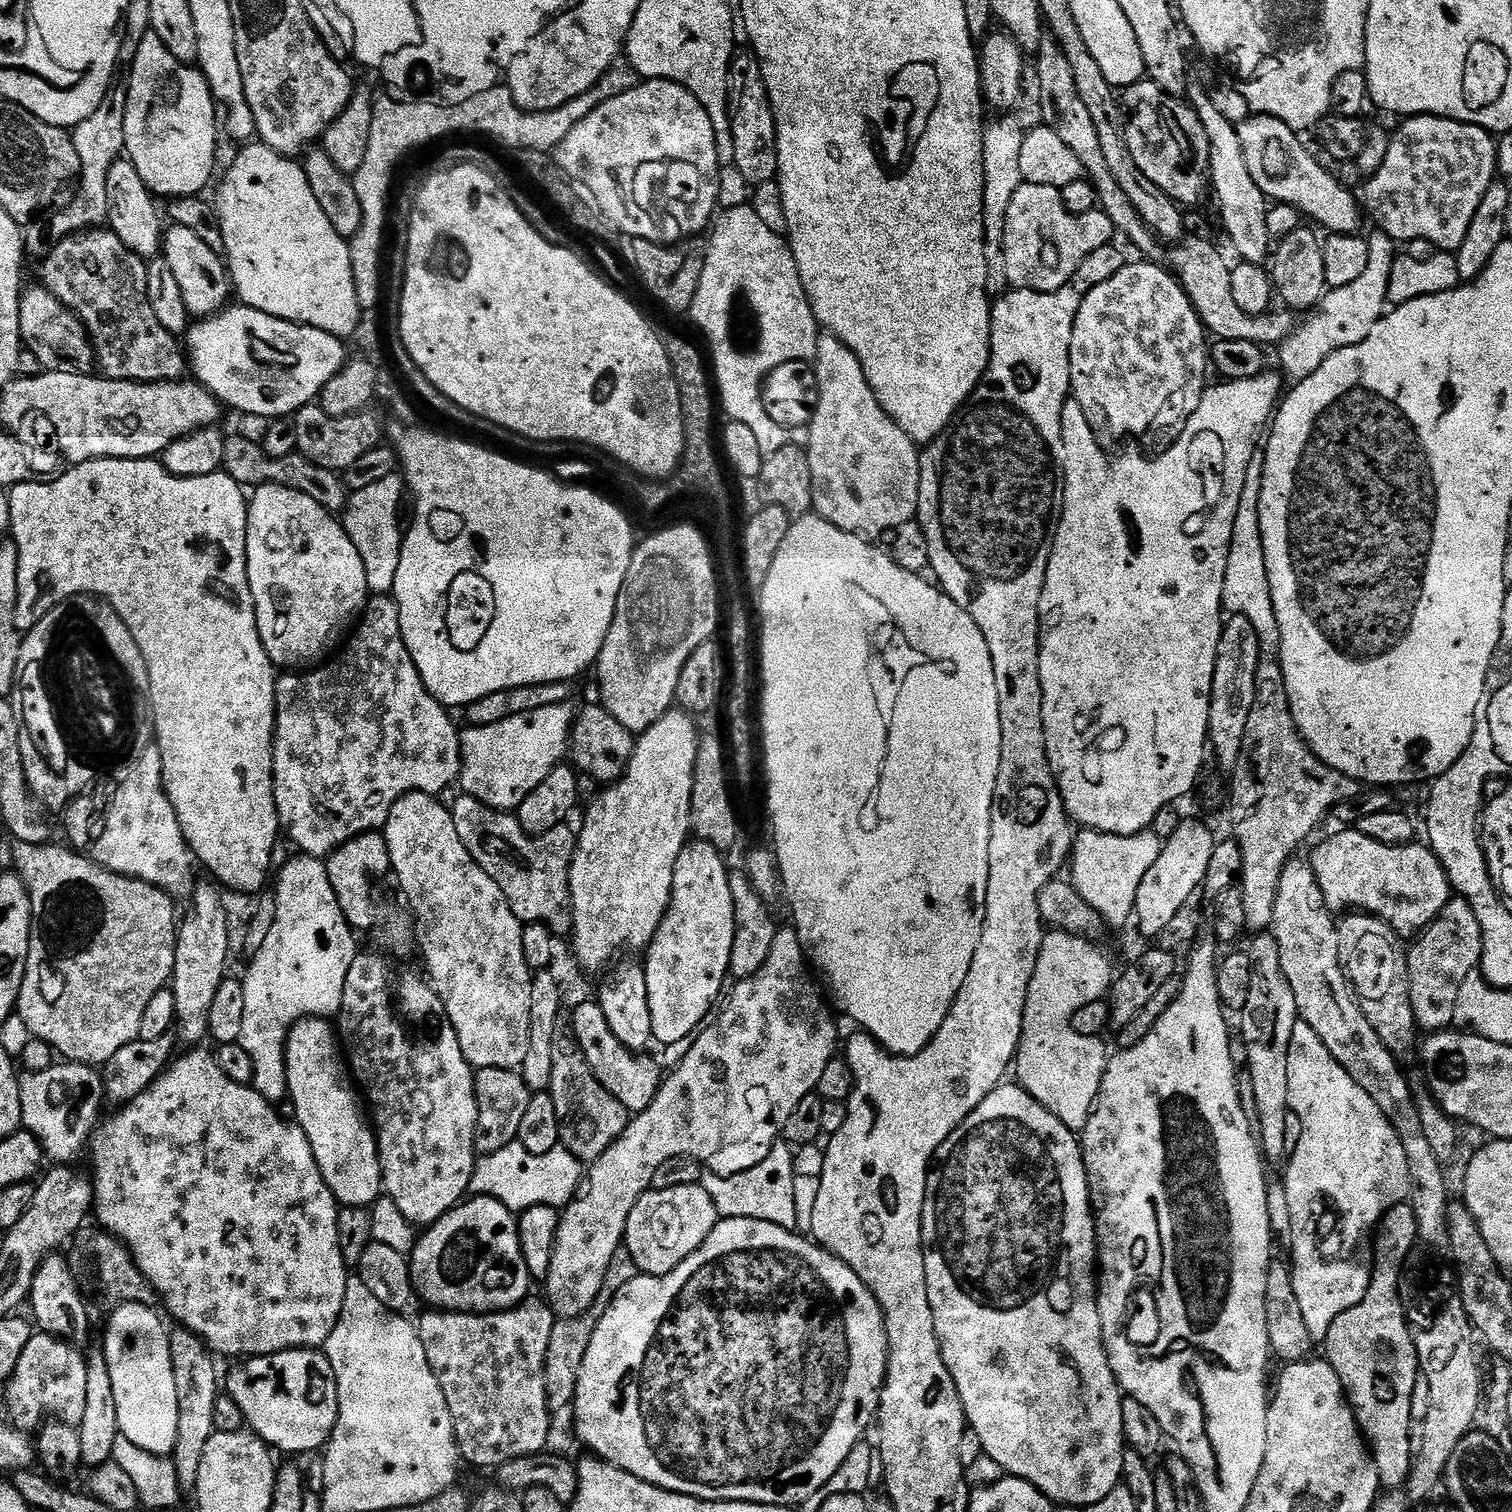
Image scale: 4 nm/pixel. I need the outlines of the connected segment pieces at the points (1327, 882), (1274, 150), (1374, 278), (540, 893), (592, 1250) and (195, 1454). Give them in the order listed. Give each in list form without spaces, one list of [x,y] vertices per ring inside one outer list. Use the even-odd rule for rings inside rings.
[[[1355,830],[1338,831],[1342,832],[1322,841],[1310,855],[1324,901],[1333,914],[1359,910],[1381,917],[1401,938],[1415,938],[1440,917],[1440,911],[1453,899],[1444,868],[1432,849],[1423,843],[1395,848],[1374,842],[1374,838],[1366,838],[1366,834]]]
[[[1254,114],[1237,125],[1243,157],[1250,176],[1275,203],[1288,204],[1299,209],[1301,215],[1310,216],[1332,234],[1353,235],[1359,231],[1362,208],[1355,193],[1338,182],[1333,171],[1325,168],[1308,152],[1302,139],[1292,128],[1273,116]]]
[[[1379,230],[1373,231],[1373,236],[1367,237],[1370,250],[1370,263],[1366,271],[1350,286],[1333,288],[1324,294],[1318,307],[1304,321],[1293,327],[1292,333],[1278,345],[1280,352],[1279,371],[1285,381],[1299,382],[1310,378],[1326,358],[1330,358],[1338,350],[1346,346],[1354,346],[1362,342],[1374,330],[1374,326],[1385,315],[1388,301],[1388,287],[1390,286],[1391,268],[1398,255],[1397,241]],[[1385,306],[1385,308],[1384,308]],[[1313,315],[1313,316],[1312,316]]]
[[[460,794],[456,801],[451,801],[450,811],[454,818],[454,826],[458,830],[458,838],[470,850],[470,854],[502,886],[502,894],[506,894],[506,902],[510,902],[510,910],[524,924],[545,924],[557,937],[567,937],[572,931],[572,899],[570,898],[570,866],[576,853],[577,833],[568,829],[567,823],[559,824],[554,830],[544,832],[540,836],[530,836],[522,830],[515,815],[499,808],[491,808],[481,800],[467,794]]]
[[[787,927],[777,931],[762,968],[750,978],[731,985],[732,993],[730,988],[720,1017],[716,1021],[713,1019],[687,1045],[680,1063],[669,1071],[672,1072],[669,1076],[667,1073],[650,1106],[635,1113],[629,1119],[626,1130],[609,1146],[606,1154],[591,1161],[589,1168],[592,1169],[589,1172],[587,1169],[576,1195],[560,1212],[548,1279],[542,1284],[542,1288],[548,1291],[546,1303],[559,1319],[574,1318],[594,1306],[598,1290],[602,1290],[602,1282],[606,1282],[610,1258],[614,1258],[624,1243],[630,1210],[634,1210],[638,1198],[652,1188],[654,1170],[658,1170],[662,1162],[679,1156],[692,1156],[695,1160],[707,1162],[711,1156],[735,1144],[744,1144],[759,1132],[768,1132],[769,1141],[779,1141],[786,1118],[794,1114],[794,1106],[798,1106],[802,1098],[815,1093],[818,1078],[822,1078],[826,1070],[826,1062],[837,1055],[836,1020],[832,1017],[833,1009],[824,1005],[812,981],[813,973],[795,927]]]
[[[173,1327],[170,1332],[170,1362],[174,1362],[174,1383],[178,1389],[178,1438],[171,1454],[176,1467],[176,1483],[181,1493],[191,1493],[198,1482],[198,1466],[202,1466],[202,1453],[206,1451],[206,1442],[210,1442],[214,1426],[214,1402],[221,1395],[222,1384],[216,1381],[216,1364],[213,1353],[198,1334],[188,1328]]]

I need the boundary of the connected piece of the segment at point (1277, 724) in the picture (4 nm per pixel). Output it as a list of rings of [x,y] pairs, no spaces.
[[[1276,658],[1261,659],[1257,666],[1256,697],[1246,723],[1242,739],[1241,757],[1230,773],[1232,779],[1232,824],[1236,827],[1234,839],[1242,850],[1242,874],[1238,885],[1242,902],[1246,902],[1246,929],[1260,934],[1271,929],[1274,918],[1274,902],[1278,902],[1278,882],[1288,861],[1297,855],[1296,847],[1315,830],[1320,819],[1327,817],[1340,803],[1355,801],[1361,795],[1362,785],[1346,774],[1326,766],[1308,748],[1300,737],[1296,723],[1292,721],[1290,702],[1286,694],[1286,682]]]

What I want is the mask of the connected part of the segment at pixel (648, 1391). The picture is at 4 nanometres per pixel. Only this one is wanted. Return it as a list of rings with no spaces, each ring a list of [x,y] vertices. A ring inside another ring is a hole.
[[[720,1218],[717,1219],[714,1230],[706,1238],[704,1245],[694,1254],[687,1256],[674,1270],[670,1270],[664,1276],[646,1276],[638,1274],[608,1304],[607,1310],[602,1314],[598,1326],[594,1330],[594,1338],[590,1338],[590,1350],[586,1350],[586,1358],[582,1362],[582,1370],[578,1374],[578,1386],[574,1401],[574,1413],[576,1412],[576,1432],[580,1440],[589,1448],[593,1457],[599,1458],[634,1474],[634,1478],[645,1480],[647,1484],[653,1484],[659,1488],[665,1488],[667,1492],[680,1492],[683,1496],[696,1496],[700,1500],[741,1500],[747,1504],[778,1504],[787,1506],[799,1506],[804,1503],[810,1494],[818,1494],[830,1478],[834,1478],[834,1470],[846,1462],[846,1454],[854,1450],[856,1444],[865,1439],[864,1431],[873,1427],[880,1411],[880,1391],[884,1388],[884,1379],[888,1373],[888,1339],[886,1338],[886,1326],[884,1315],[870,1290],[862,1282],[846,1262],[842,1262],[834,1254],[830,1254],[825,1248],[813,1242],[807,1235],[796,1230],[789,1230],[782,1226],[774,1226],[770,1222],[762,1222],[754,1218]]]

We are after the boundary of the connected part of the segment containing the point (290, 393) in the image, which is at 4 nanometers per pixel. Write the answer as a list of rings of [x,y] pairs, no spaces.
[[[243,306],[225,307],[224,311],[216,313],[214,316],[205,316],[197,319],[195,323],[189,327],[186,333],[186,356],[190,361],[190,372],[206,391],[214,393],[216,399],[221,405],[233,408],[236,412],[245,412],[248,416],[268,416],[267,418],[288,418],[293,414],[313,403],[319,397],[321,390],[326,386],[326,382],[330,382],[330,378],[334,378],[334,374],[338,374],[340,369],[346,363],[346,355],[344,356],[345,341],[334,334],[326,334],[326,330],[318,330],[311,328],[305,324],[295,324],[289,320],[282,318],[274,318],[270,314],[266,314],[262,310],[254,310]]]

